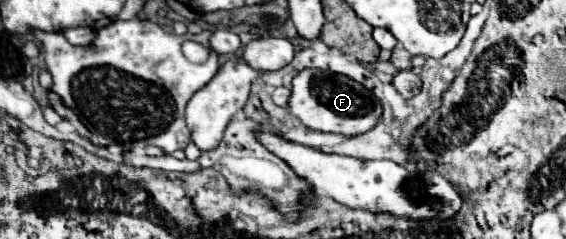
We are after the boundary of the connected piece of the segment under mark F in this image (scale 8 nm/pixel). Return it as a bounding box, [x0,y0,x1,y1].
[288,69,382,137]

